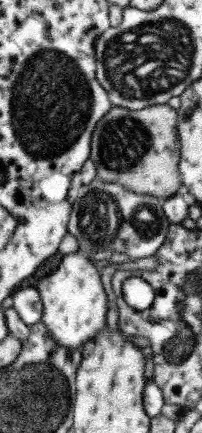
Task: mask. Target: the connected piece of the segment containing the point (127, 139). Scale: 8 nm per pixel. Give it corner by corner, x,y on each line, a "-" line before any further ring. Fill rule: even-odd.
156,104
141,108
140,110
128,110
118,106
111,106
108,112
96,122
92,130
89,145
89,160
94,164
96,179
119,185
122,189
134,194
150,194
149,196
166,201
173,196
181,186
178,169
179,145
176,135
178,124
176,110
167,104

